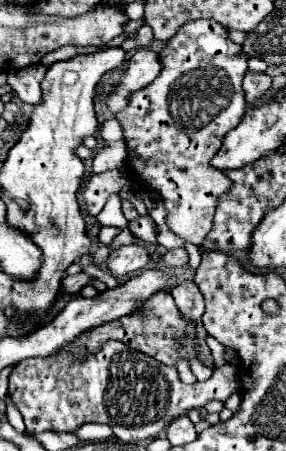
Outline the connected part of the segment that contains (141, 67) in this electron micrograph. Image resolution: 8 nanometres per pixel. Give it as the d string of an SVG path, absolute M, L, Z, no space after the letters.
M139 48L131 56L131 60L129 60L129 66L127 66L127 70L123 74L121 84L109 96L109 108L111 108L111 112L117 114L119 110L123 110L129 94L133 90L139 90L139 88L147 86L149 82L153 82L159 72L161 72L159 54L153 52L153 50L149 50L149 48Z

